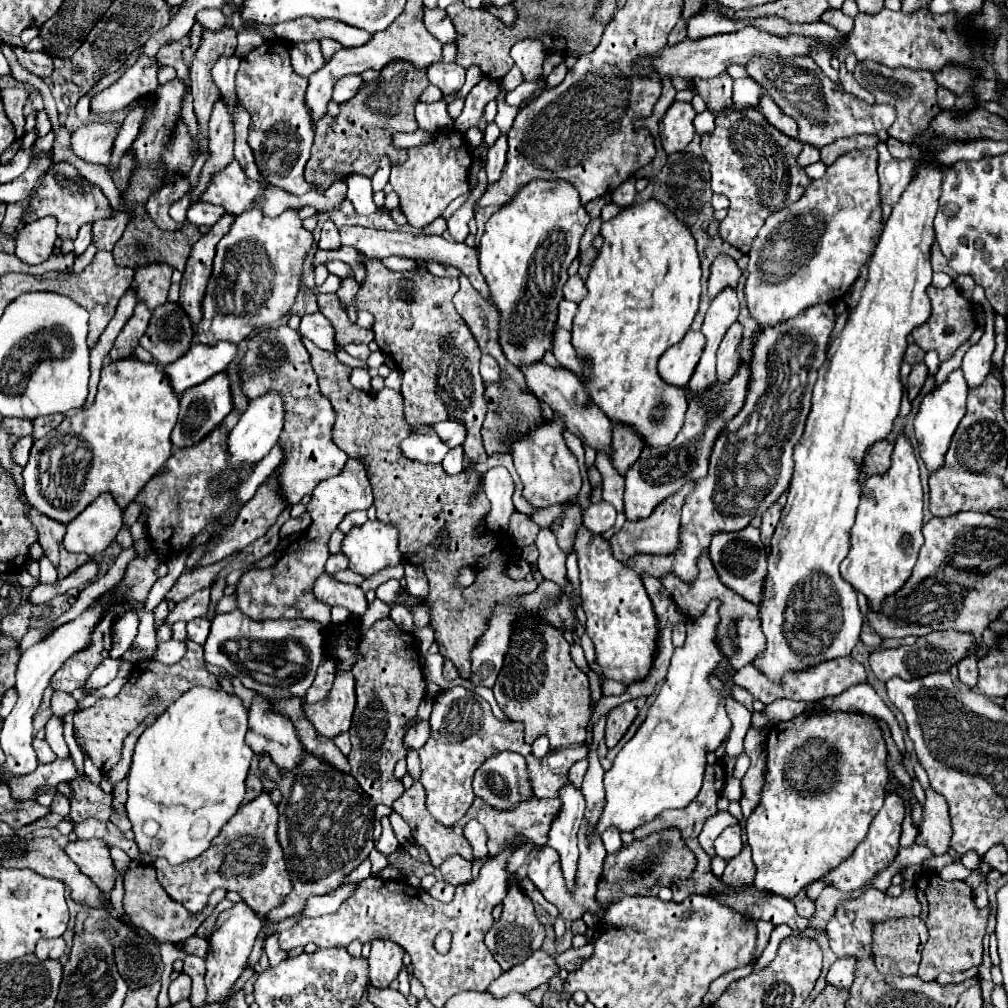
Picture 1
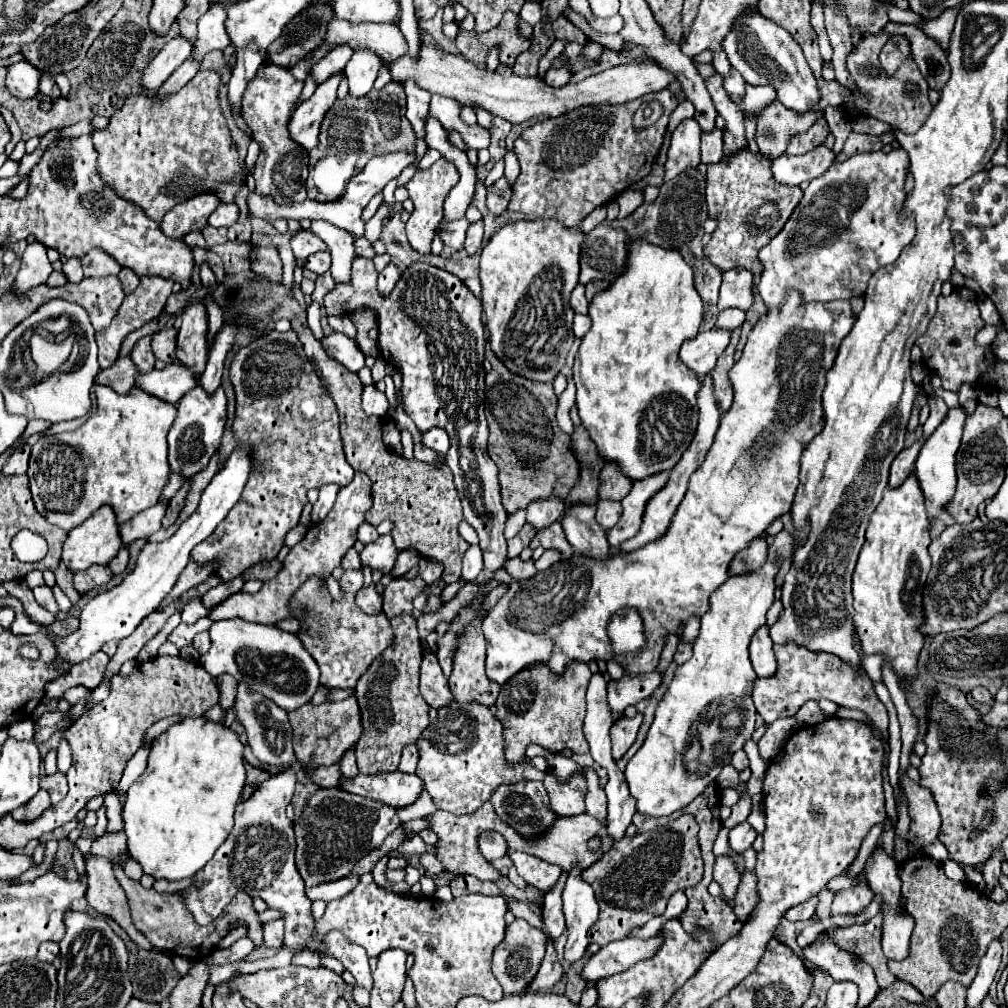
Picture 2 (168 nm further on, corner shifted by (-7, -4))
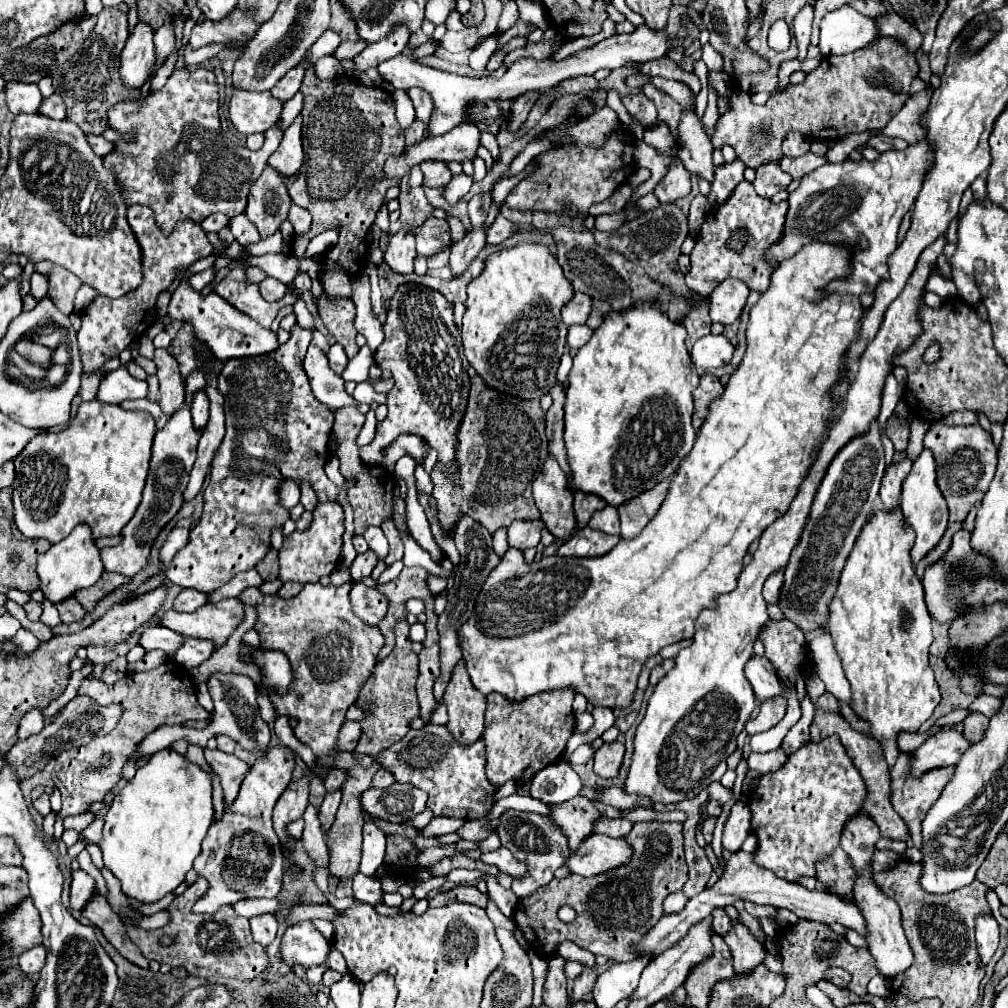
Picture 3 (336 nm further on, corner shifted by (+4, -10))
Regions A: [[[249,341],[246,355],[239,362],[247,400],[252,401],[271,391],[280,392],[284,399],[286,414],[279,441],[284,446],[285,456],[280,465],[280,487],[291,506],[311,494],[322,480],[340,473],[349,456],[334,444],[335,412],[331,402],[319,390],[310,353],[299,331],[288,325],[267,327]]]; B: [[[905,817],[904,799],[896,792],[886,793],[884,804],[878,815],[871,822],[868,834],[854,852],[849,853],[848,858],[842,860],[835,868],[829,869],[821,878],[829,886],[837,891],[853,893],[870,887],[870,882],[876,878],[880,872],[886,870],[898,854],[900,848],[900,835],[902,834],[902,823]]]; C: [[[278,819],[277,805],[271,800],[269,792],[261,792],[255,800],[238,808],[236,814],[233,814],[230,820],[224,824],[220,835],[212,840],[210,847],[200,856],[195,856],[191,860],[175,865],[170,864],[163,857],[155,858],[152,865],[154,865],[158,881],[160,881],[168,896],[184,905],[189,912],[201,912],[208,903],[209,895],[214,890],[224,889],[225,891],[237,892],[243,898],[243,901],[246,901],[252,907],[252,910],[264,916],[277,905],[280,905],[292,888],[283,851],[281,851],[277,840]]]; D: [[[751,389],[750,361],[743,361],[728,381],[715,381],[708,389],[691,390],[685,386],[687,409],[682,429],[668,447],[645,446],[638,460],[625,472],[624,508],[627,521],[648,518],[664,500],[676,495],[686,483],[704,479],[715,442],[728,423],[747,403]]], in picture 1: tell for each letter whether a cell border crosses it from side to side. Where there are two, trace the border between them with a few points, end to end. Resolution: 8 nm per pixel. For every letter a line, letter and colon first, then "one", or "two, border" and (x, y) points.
A: one
B: one
C: one
D: one

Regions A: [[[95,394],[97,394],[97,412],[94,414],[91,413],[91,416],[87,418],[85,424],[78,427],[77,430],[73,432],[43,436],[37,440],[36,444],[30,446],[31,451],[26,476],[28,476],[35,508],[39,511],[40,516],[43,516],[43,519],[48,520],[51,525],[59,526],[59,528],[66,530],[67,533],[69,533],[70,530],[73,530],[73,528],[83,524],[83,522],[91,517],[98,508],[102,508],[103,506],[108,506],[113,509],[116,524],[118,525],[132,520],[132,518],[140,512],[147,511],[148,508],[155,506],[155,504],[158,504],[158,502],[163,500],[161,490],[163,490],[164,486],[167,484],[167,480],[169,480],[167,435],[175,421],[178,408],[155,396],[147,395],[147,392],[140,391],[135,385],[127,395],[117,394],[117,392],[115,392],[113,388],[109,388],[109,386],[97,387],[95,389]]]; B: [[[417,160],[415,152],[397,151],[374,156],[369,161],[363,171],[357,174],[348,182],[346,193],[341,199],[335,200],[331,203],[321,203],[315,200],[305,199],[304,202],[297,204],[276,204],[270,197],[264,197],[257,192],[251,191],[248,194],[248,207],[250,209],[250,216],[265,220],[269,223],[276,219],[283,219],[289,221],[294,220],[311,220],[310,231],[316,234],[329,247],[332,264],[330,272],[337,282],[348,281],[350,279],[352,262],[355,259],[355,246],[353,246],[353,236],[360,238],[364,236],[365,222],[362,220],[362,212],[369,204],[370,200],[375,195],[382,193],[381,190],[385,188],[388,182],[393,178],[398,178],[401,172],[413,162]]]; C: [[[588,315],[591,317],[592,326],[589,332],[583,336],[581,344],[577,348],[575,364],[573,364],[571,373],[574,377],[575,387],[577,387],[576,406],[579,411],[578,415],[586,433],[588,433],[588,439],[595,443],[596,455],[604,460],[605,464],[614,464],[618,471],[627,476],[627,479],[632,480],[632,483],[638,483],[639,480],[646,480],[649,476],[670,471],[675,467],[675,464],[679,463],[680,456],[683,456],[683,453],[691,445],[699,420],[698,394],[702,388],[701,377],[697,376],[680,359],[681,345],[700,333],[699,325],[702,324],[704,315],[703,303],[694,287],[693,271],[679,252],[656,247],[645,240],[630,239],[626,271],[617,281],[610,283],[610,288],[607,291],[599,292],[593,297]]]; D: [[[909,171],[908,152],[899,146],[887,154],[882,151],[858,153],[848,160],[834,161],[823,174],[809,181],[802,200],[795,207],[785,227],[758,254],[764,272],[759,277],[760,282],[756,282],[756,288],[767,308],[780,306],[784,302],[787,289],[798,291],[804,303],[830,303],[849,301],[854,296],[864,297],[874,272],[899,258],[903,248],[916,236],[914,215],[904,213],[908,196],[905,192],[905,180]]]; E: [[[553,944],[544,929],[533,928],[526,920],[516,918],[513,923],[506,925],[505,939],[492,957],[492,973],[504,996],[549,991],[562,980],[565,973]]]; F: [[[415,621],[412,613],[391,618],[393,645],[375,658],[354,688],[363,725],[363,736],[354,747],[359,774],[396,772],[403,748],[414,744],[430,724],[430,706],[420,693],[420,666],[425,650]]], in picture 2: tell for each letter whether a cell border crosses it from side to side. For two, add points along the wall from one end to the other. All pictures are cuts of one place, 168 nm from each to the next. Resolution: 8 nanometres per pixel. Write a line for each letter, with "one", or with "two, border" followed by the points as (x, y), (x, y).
A: one
B: two, border (311, 221), (315, 219), (326, 220), (346, 230), (352, 236)
C: one
D: one
E: two, border (547, 936), (545, 938), (545, 953), (534, 978), (526, 988), (526, 992)
F: one

